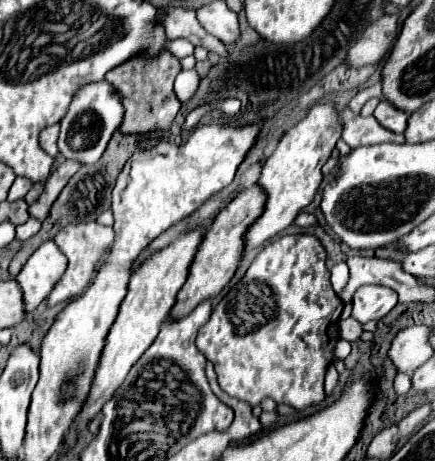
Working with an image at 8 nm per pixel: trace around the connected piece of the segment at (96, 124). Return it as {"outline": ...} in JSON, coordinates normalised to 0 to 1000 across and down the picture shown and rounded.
{"outline":[[[244,174],[184,191],[184,200],[170,208],[170,217],[156,234],[156,247],[138,265],[138,273],[143,273],[138,299],[133,299],[138,334],[147,343],[179,347],[184,356],[225,351],[244,325],[253,295],[280,269],[280,252],[285,252],[285,243],[280,243],[280,226],[271,217],[271,204]]]}

